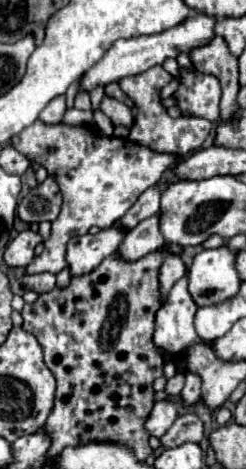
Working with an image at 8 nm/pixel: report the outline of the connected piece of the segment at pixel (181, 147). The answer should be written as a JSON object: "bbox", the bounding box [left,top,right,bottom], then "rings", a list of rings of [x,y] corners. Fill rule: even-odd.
{"bbox":[120,66,212,156],"rings":[[[152,66],[146,72],[140,72],[136,76],[126,76],[124,80],[120,80],[122,92],[136,104],[136,124],[132,126],[128,140],[142,144],[154,152],[186,156],[188,152],[198,150],[202,146],[202,142],[210,134],[212,122],[200,120],[200,118],[170,118],[166,108],[162,106],[162,102],[158,98],[160,88],[164,84],[168,84],[170,80],[172,80],[172,76],[162,66]]]}

